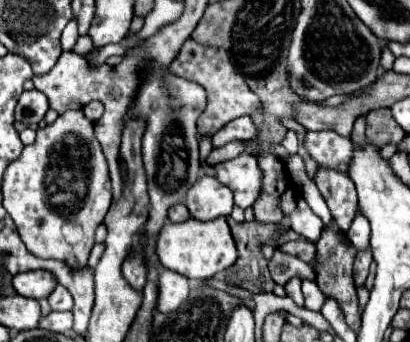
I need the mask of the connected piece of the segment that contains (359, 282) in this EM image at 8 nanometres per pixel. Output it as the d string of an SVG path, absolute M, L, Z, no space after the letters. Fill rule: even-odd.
M372 250L358 252L358 254L356 254L356 260L354 260L354 284L356 284L356 288L364 286L366 278L368 278L370 262L372 262Z

